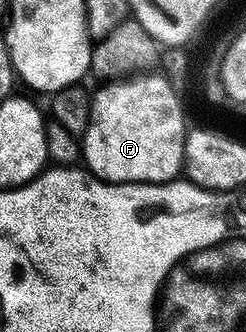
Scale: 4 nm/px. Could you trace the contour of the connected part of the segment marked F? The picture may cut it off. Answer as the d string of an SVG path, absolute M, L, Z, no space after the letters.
M135 75L130 79L114 80L102 84L101 90L92 94L90 123L83 134L83 165L101 181L114 185L159 185L174 180L182 172L185 163L185 109L165 77Z

